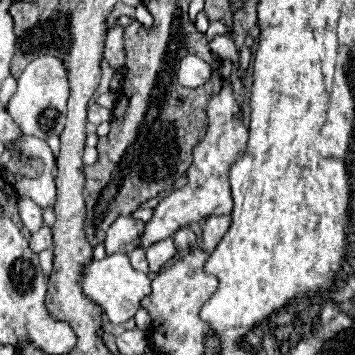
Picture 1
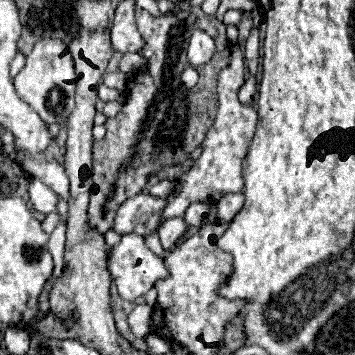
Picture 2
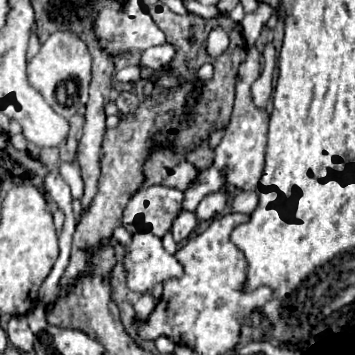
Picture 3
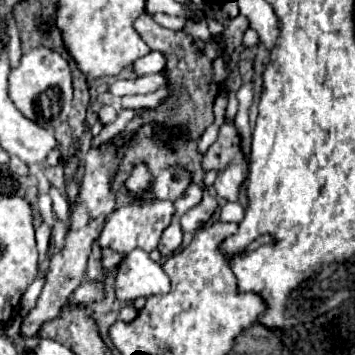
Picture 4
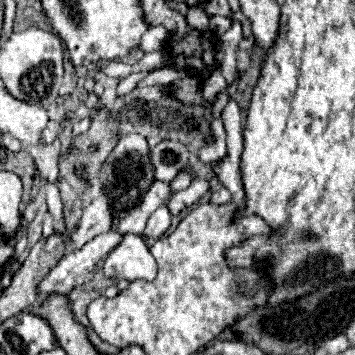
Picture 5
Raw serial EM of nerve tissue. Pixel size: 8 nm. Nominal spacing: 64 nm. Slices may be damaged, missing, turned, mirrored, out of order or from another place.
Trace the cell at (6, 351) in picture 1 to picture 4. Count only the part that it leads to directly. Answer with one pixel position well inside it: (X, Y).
(5, 351)

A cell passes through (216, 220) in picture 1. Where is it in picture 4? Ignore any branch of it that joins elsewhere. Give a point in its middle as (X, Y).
(233, 212)

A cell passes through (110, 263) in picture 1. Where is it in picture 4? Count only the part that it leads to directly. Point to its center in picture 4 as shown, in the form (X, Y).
(138, 276)

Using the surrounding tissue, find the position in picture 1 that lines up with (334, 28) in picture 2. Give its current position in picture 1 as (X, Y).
(327, 51)

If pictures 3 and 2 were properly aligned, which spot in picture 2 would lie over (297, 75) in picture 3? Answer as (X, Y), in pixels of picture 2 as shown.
(283, 76)

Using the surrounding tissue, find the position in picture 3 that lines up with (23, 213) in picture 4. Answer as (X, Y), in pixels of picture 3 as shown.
(40, 199)

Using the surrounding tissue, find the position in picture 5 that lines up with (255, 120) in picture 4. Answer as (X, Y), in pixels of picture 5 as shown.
(246, 106)

